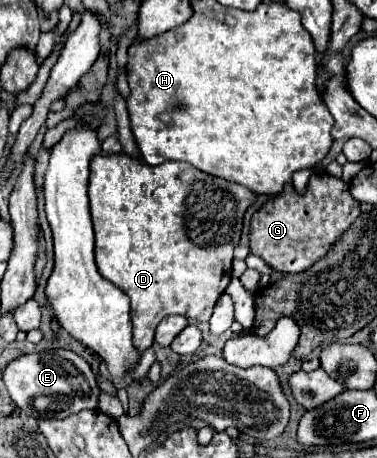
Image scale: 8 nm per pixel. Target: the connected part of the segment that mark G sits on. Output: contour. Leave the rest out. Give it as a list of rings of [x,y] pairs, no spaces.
[[[314,173],[306,195],[286,185],[282,195],[264,203],[250,223],[250,253],[262,257],[280,273],[298,273],[322,259],[338,235],[346,231],[360,215],[358,201],[350,195],[348,185],[328,173]]]

